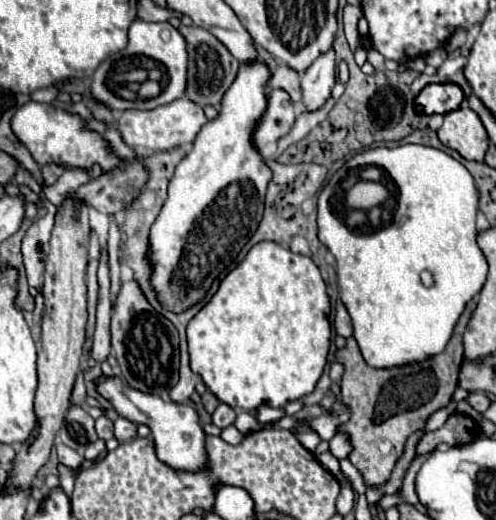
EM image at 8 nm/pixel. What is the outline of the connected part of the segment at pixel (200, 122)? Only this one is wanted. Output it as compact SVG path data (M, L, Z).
M177 99L169 105L161 105L157 109L151 111L139 111L139 109L129 109L121 113L119 119L119 133L123 137L123 141L131 147L131 149L143 149L143 151L167 151L175 145L183 145L183 143L191 143L197 135L197 131L207 123L207 117L203 113L203 109L193 103L191 99Z

